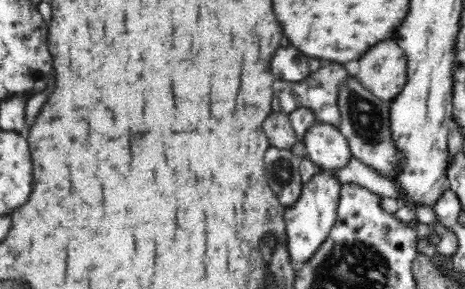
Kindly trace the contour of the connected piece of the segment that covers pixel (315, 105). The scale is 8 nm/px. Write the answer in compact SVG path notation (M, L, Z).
M323 62L322 66L316 71L299 82L289 82L281 79L274 79L273 90L274 96L279 99L283 112L289 114L299 107L310 108L316 116L317 121L326 122L333 126L339 126L338 111L338 93L337 86L341 80L347 78L347 71L343 70L341 64L331 64Z

